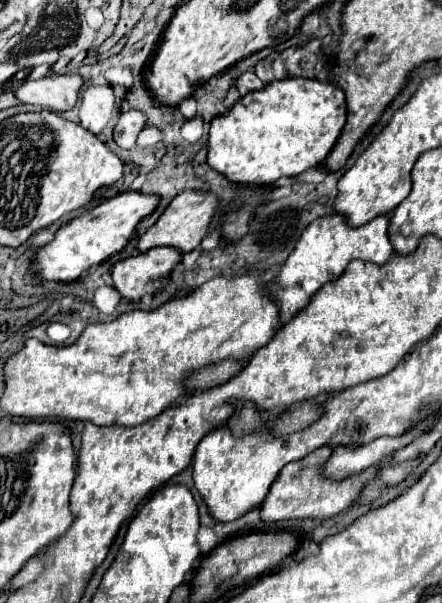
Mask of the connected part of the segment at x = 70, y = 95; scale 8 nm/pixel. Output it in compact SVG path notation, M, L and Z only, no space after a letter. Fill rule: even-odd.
M50 76L42 80L26 78L16 90L16 98L22 104L34 104L52 112L70 110L76 104L78 90L82 86L82 78L72 76Z

